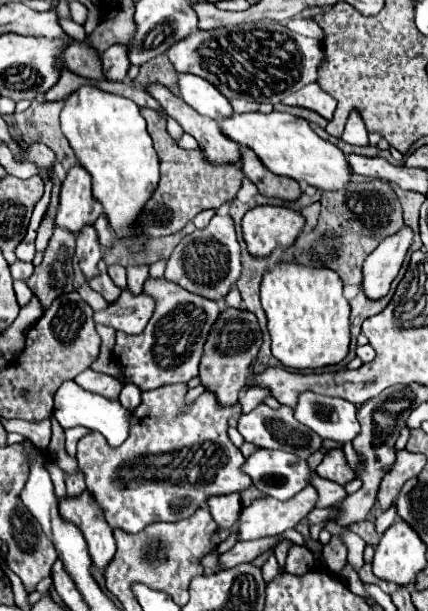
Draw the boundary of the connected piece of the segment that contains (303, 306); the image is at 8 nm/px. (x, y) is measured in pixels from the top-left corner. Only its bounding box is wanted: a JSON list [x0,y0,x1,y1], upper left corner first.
[260,263,350,369]

